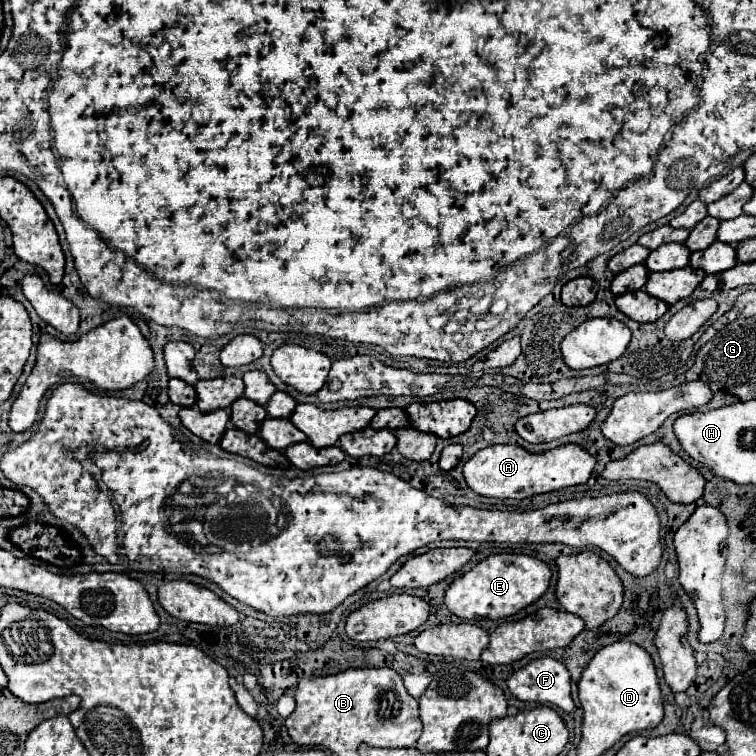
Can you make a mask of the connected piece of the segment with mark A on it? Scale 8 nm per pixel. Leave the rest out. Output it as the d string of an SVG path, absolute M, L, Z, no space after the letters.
M507 444L507 446L489 446L487 450L479 450L479 454L475 454L465 462L463 476L469 488L481 496L521 500L535 494L553 492L587 482L595 468L595 462L597 460L579 444L563 444L539 454L527 452L521 446Z

